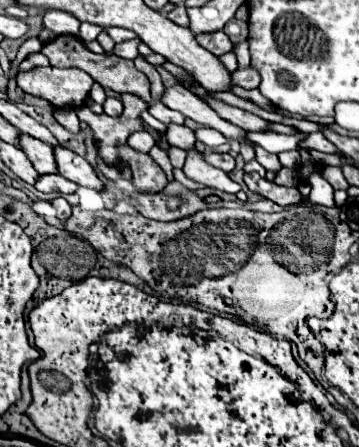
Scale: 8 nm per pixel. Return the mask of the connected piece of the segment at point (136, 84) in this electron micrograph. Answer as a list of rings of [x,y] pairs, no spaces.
[[[58,35],[58,37],[54,37],[52,41],[42,45],[42,53],[50,59],[52,67],[78,67],[78,69],[86,71],[88,75],[92,75],[96,79],[96,83],[100,83],[102,87],[108,87],[116,93],[134,93],[134,95],[140,95],[144,101],[150,103],[150,81],[142,71],[138,71],[134,67],[134,63],[130,59],[122,59],[114,53],[112,55],[106,55],[106,53],[96,55],[76,35]]]

